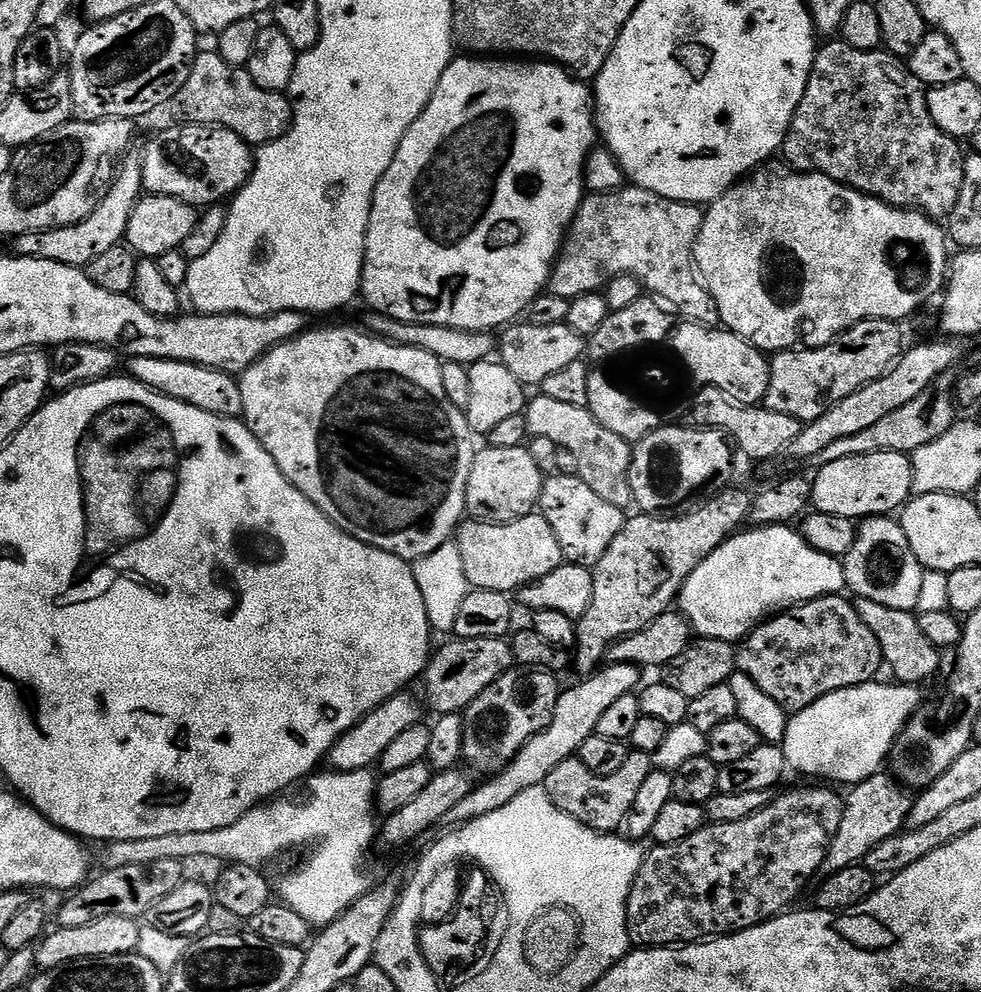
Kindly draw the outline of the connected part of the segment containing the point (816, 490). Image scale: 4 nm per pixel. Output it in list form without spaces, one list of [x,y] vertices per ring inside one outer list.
[[[875,452],[838,458],[838,462],[815,469],[811,481],[811,507],[817,512],[839,516],[843,512],[861,512],[865,518],[886,516],[899,513],[913,495],[912,461],[902,452]]]

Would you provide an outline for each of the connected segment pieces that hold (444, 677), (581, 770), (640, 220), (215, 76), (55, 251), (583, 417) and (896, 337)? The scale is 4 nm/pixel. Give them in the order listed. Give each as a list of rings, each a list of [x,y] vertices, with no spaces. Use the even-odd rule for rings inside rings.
[[[452,638],[449,640],[450,640],[449,644],[444,644],[441,646],[441,648],[439,645],[439,647],[437,647],[435,651],[433,651],[428,662],[428,667],[425,668],[424,675],[422,677],[422,685],[424,684],[424,696],[425,696],[425,697],[423,696],[423,699],[426,701],[426,704],[427,704],[426,699],[428,699],[429,706],[433,708],[434,710],[433,713],[436,713],[436,714],[443,714],[446,712],[463,713],[464,709],[470,706],[470,702],[474,702],[474,698],[478,698],[478,694],[482,694],[482,690],[486,690],[486,686],[490,686],[491,684],[493,684],[493,682],[497,680],[503,672],[513,671],[513,668],[514,668],[514,661],[512,658],[512,645],[511,643],[509,643],[507,639],[470,638],[469,640],[458,640],[458,639]]]
[[[629,751],[626,763],[614,774],[609,774],[606,778],[598,778],[598,774],[590,774],[586,766],[582,766],[579,758],[573,758],[566,762],[558,762],[550,774],[546,774],[542,787],[562,810],[562,814],[570,814],[582,826],[586,826],[593,834],[600,832],[616,832],[625,827],[628,822],[628,815],[631,814],[634,802],[638,798],[638,793],[642,791],[642,786],[646,778],[654,771],[652,757],[641,752]]]
[[[625,186],[616,192],[585,195],[576,211],[576,217],[568,227],[564,243],[560,246],[560,254],[552,266],[547,291],[553,292],[558,298],[572,301],[587,292],[600,292],[618,275],[632,275],[640,281],[645,293],[655,294],[665,305],[671,306],[677,313],[680,311],[685,321],[719,325],[718,306],[704,287],[692,258],[692,248],[696,245],[704,213],[705,209],[699,204],[667,200],[650,190],[635,186]]]
[[[201,51],[192,63],[190,74],[170,101],[177,125],[202,124],[210,128],[225,128],[238,134],[249,146],[269,144],[282,138],[292,126],[292,101],[282,92],[262,90],[247,68],[230,66],[219,51]]]
[[[128,154],[123,157],[112,185],[108,187],[108,192],[104,196],[104,201],[85,220],[71,224],[68,228],[51,228],[48,232],[31,232],[25,236],[17,236],[14,240],[15,255],[33,256],[50,262],[62,262],[66,266],[84,268],[90,262],[94,262],[98,254],[106,254],[106,250],[121,243],[128,234],[130,214],[134,210],[136,201],[144,192],[140,156],[132,155]]]
[[[536,394],[533,400],[531,397],[522,414],[526,418],[529,437],[550,438],[557,448],[574,453],[574,459],[578,461],[578,476],[586,486],[590,486],[590,490],[594,490],[594,494],[610,502],[610,506],[628,509],[633,504],[628,481],[633,445],[629,441],[606,430],[606,426],[602,426],[602,422],[598,422],[587,408],[554,402],[554,398],[546,398],[543,394]]]
[[[863,320],[850,326],[841,336],[836,336],[823,348],[797,346],[775,353],[770,360],[770,382],[766,386],[763,407],[775,410],[777,414],[790,414],[790,418],[799,420],[807,426],[822,418],[828,408],[833,408],[842,398],[850,398],[862,386],[882,378],[900,359],[905,351],[904,336],[900,333],[901,325],[894,320]]]

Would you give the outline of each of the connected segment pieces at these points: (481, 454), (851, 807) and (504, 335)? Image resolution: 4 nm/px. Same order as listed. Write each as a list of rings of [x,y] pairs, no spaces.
[[[509,446],[503,450],[481,447],[470,466],[465,509],[473,517],[489,522],[507,522],[533,515],[540,503],[540,491],[545,479],[545,473],[534,466],[534,458],[530,458],[527,447]]]
[[[881,770],[870,778],[851,785],[849,792],[852,793],[844,796],[842,823],[830,842],[828,857],[824,860],[825,873],[846,870],[867,861],[870,850],[874,850],[878,842],[886,842],[886,838],[897,835],[908,822],[913,797],[887,771]]]
[[[516,322],[505,327],[498,336],[498,359],[500,363],[525,386],[539,386],[550,374],[570,366],[570,362],[581,359],[586,352],[585,337],[579,336],[569,324],[558,326],[534,326]]]

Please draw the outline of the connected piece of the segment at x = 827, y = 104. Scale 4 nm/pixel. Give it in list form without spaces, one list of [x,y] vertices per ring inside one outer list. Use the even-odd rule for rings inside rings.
[[[837,42],[828,44],[819,49],[812,63],[810,78],[806,82],[806,94],[802,94],[802,102],[798,102],[798,110],[788,127],[788,133],[784,139],[782,160],[787,167],[797,172],[821,172],[836,180],[837,184],[847,184],[850,188],[857,188],[867,196],[877,196],[887,204],[893,204],[895,208],[907,208],[924,213],[933,218],[946,218],[954,210],[954,202],[958,202],[958,194],[962,190],[962,178],[964,177],[965,153],[960,152],[961,145],[952,137],[946,135],[940,127],[930,118],[928,98],[920,81],[912,77],[911,72],[897,57],[887,50],[867,52],[866,50],[854,50],[848,44]]]

